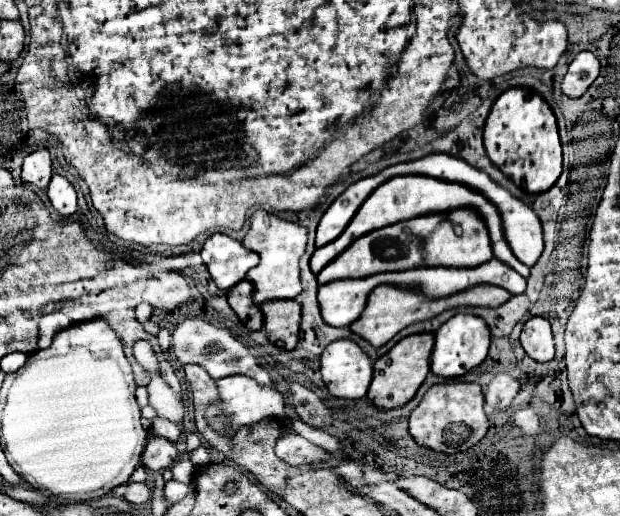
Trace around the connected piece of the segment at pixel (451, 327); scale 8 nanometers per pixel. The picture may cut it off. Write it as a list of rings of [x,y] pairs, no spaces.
[[[457,313],[435,331],[431,371],[441,377],[459,377],[483,363],[489,351],[489,343],[491,343],[491,331],[485,319],[471,315],[471,313]]]

